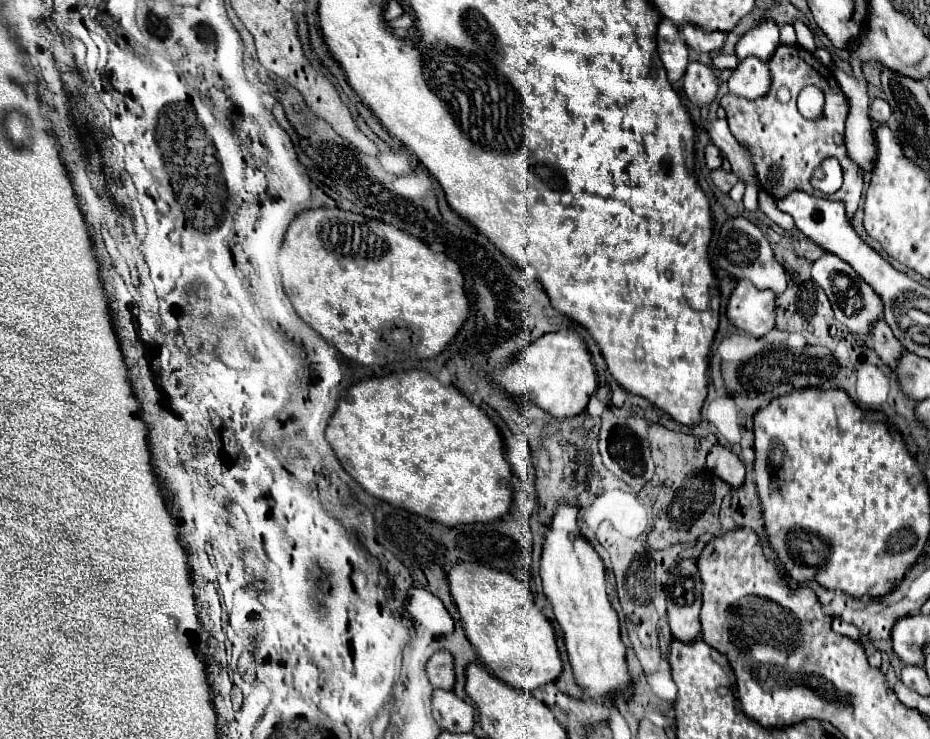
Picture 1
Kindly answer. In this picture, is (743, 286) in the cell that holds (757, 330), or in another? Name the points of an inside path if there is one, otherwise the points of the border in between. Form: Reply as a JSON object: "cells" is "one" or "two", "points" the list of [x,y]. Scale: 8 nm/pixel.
{"cells":"one","points":[[751,302]]}

